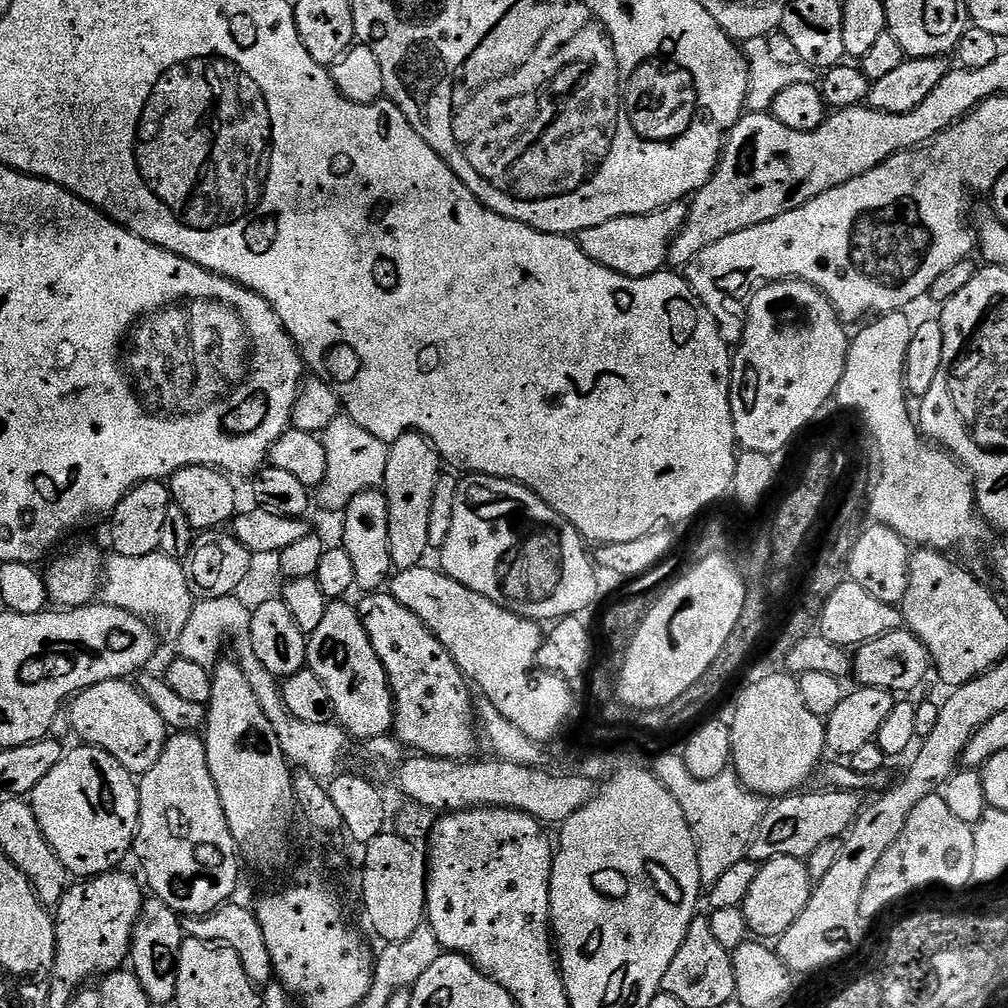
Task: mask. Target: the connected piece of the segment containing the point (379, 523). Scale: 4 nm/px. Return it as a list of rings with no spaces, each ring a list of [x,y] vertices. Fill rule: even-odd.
[[[371,488],[358,494],[342,513],[344,519],[344,540],[342,547],[350,554],[350,562],[354,562],[354,578],[356,588],[368,594],[389,583],[393,575],[392,559],[390,558],[390,510],[388,500],[383,491]]]

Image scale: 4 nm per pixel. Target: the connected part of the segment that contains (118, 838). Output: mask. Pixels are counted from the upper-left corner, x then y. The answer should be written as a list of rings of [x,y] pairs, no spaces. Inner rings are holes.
[[[79,747],[73,752],[65,751],[58,766],[34,786],[30,803],[46,842],[50,842],[69,873],[76,878],[91,878],[119,869],[123,865],[120,863],[133,851],[133,840],[139,830],[139,790],[137,777],[127,772],[111,754],[101,748]]]

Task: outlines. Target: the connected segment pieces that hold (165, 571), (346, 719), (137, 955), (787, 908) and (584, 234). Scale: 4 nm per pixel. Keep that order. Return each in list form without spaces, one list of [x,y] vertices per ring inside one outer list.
[[[161,551],[143,555],[142,558],[111,555],[105,563],[102,596],[105,603],[150,621],[155,625],[157,633],[170,642],[177,641],[196,603],[187,571],[181,561]]]
[[[336,602],[330,608],[330,626],[314,630],[307,637],[307,667],[326,686],[330,702],[334,702],[335,723],[339,724],[349,737],[371,742],[378,736],[389,735],[394,728],[396,706],[388,675],[366,634],[359,611],[348,602]]]
[[[155,898],[145,899],[144,909],[136,928],[132,932],[132,950],[130,953],[130,968],[135,972],[138,982],[142,982],[142,990],[146,990],[149,1001],[153,1005],[169,1004],[176,999],[178,978],[178,958],[180,948],[184,945],[186,933],[181,917],[164,901]]]
[[[793,856],[763,861],[756,869],[756,877],[742,905],[749,933],[756,938],[779,938],[786,930],[790,930],[790,926],[794,926],[798,914],[806,910],[806,902],[810,902],[813,887],[814,881],[805,861]]]
[[[681,202],[645,216],[614,218],[610,222],[602,222],[602,226],[590,226],[590,230],[582,230],[578,233],[578,243],[591,260],[618,274],[635,280],[653,276],[668,264],[668,248],[686,222],[688,209],[689,205]]]

